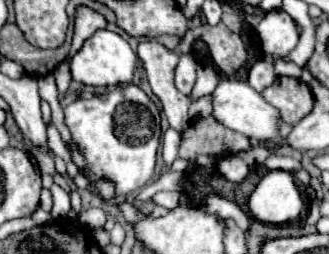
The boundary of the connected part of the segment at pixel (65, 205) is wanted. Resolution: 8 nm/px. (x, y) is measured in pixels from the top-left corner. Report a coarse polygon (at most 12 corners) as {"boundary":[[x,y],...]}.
{"boundary":[[54,184],[52,218],[60,220],[70,210],[70,196]]}

